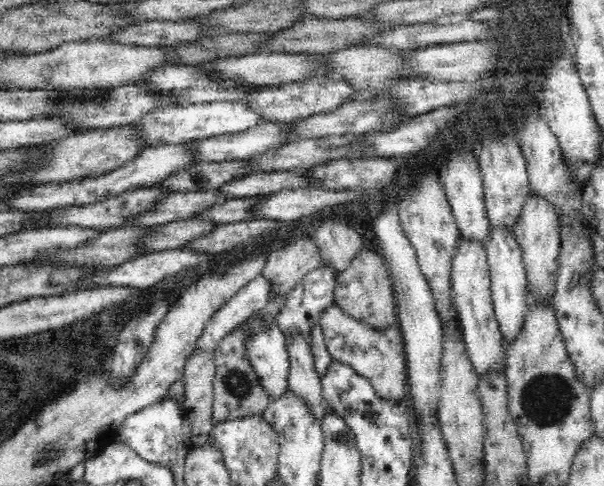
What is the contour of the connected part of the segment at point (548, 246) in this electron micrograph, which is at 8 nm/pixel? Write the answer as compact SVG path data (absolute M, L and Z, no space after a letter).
M531 192L513 228L513 234L521 247L522 260L527 270L528 290L531 291L532 300L537 301L539 305L551 303L554 297L561 248L560 224L554 207L541 195Z

